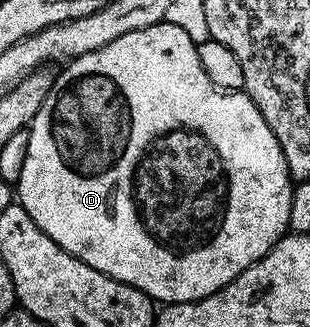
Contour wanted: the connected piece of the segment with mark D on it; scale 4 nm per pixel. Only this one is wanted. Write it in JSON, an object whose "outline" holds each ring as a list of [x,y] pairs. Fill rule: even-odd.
{"outline":[[[163,20],[155,26],[128,32],[112,40],[112,44],[104,44],[104,48],[96,52],[67,61],[57,71],[44,104],[40,104],[40,112],[36,112],[28,127],[28,152],[16,183],[16,198],[28,216],[32,216],[34,223],[49,238],[56,240],[60,248],[117,282],[134,286],[155,303],[173,304],[198,302],[201,298],[212,296],[236,280],[240,272],[261,260],[290,230],[294,186],[284,152],[272,128],[268,128],[264,116],[258,111],[258,105],[245,92],[220,90],[214,86],[204,72],[204,64],[200,64],[198,43],[176,28],[176,24]]]}

